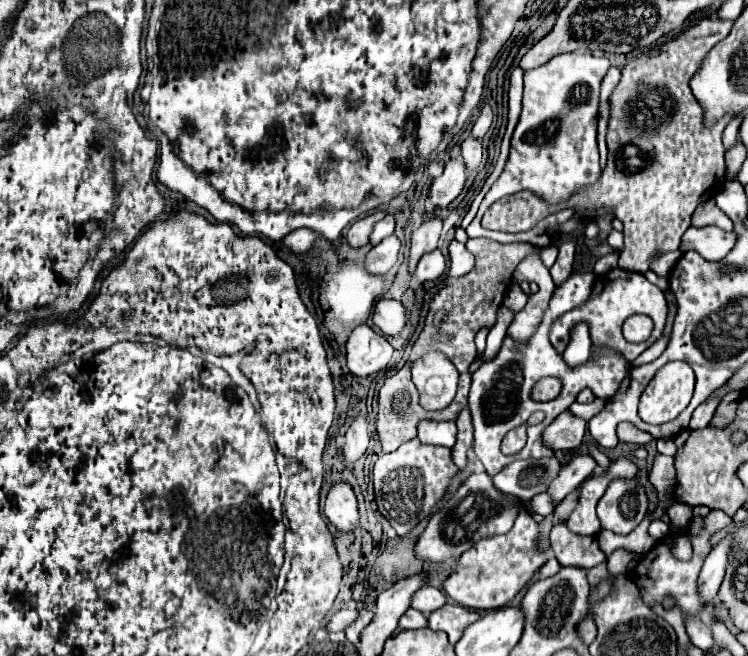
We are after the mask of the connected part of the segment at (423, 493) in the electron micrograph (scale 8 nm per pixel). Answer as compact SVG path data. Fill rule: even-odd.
M412 439L400 449L382 455L374 465L374 493L378 511L390 521L398 535L408 535L420 521L428 519L432 507L442 501L450 481L460 473L450 457L450 449L438 445L424 445Z

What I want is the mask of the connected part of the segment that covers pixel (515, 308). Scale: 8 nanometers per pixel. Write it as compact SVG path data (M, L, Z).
M512 283L504 297L504 307L508 307L512 313L518 313L524 309L526 301L528 301L528 295L518 287L518 283Z

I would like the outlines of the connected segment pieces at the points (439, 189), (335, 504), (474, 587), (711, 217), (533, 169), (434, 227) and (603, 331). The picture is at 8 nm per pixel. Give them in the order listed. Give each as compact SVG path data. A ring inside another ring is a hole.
M448 161L444 173L432 181L428 199L434 207L448 207L462 191L466 181L466 167L460 161Z
M336 483L324 505L324 513L328 521L340 529L340 531L354 531L358 525L358 505L356 505L356 495L348 483Z
M520 511L514 527L496 537L478 541L472 549L458 559L452 575L444 581L446 593L470 609L500 609L506 607L514 595L532 579L532 575L542 567L542 561L548 559L546 551L538 549L538 523L524 511Z
M714 203L698 205L691 217L691 225L704 227L704 225L712 225L712 223L716 223L716 207L714 207Z
M564 53L554 57L542 67L524 73L524 107L516 131L512 135L512 149L506 167L492 189L486 193L478 215L466 227L468 237L486 237L498 243L526 241L534 247L548 247L558 241L558 225L574 217L572 209L562 209L542 219L534 229L526 233L500 233L488 231L480 225L484 211L500 197L532 191L548 203L568 201L580 187L596 183L600 179L600 163L596 149L596 117L598 117L598 93L600 81L606 75L610 61L606 57L594 57L590 53Z
M428 219L426 223L422 223L420 229L412 231L412 241L410 241L410 261L408 261L408 271L410 275L414 273L420 257L424 253L430 253L436 249L438 239L440 239L440 231L442 231L442 221L436 219Z
M612 269L606 275L596 277L594 285L592 285L592 293L588 297L588 301L580 307L580 309L572 309L568 313L564 313L550 331L550 343L554 345L556 351L564 353L568 341L570 341L570 333L574 329L574 325L578 323L586 323L588 331L590 331L590 339L592 339L592 347L604 347L604 349L612 349L616 353L620 353L628 363L632 363L642 351L646 351L660 335L666 323L666 313L668 313L668 305L664 299L664 293L660 289L656 289L656 285L652 285L644 275L640 273L632 273L632 271L624 271L624 269ZM634 313L644 313L654 321L654 331L650 335L650 339L646 343L629 343L624 339L622 334L622 325L630 315Z

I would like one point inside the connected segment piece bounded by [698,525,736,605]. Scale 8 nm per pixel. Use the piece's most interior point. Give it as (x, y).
(712, 573)

